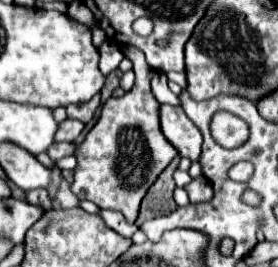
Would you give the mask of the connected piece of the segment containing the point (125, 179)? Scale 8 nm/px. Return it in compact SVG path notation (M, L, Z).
M127 46L123 54L133 62L135 86L121 98L109 98L101 110L97 124L87 132L85 140L77 146L77 166L73 170L71 190L81 200L91 200L99 208L117 210L129 224L135 222L139 204L157 176L177 156L177 150L161 134L159 102L155 100L149 80L153 68L145 62L145 56L135 46Z

